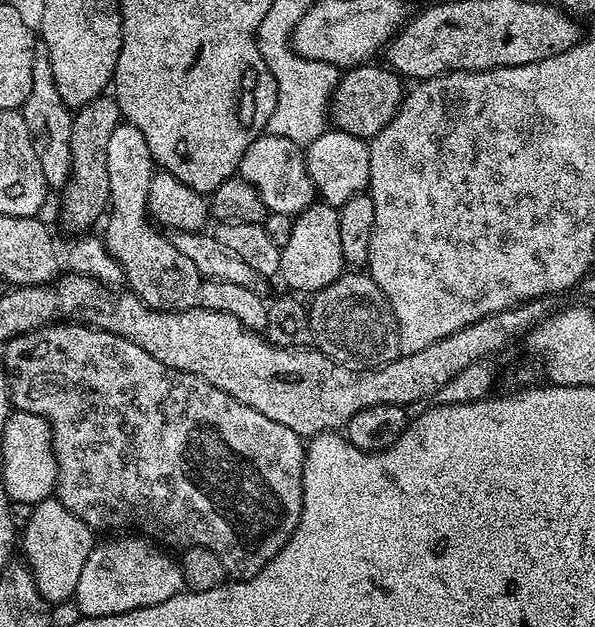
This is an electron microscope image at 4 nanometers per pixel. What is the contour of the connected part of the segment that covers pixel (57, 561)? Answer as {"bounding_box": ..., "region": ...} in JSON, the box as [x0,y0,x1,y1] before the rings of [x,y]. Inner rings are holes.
{"bounding_box":[18,496,93,604],"region":[[[54,496],[33,505],[30,524],[18,538],[19,549],[24,549],[23,561],[34,576],[38,592],[49,604],[75,599],[78,580],[93,545],[93,530]]]}

